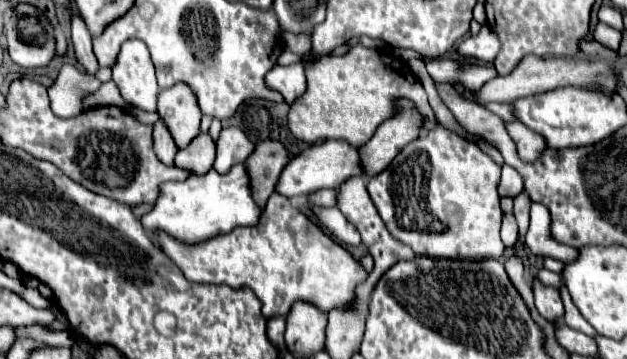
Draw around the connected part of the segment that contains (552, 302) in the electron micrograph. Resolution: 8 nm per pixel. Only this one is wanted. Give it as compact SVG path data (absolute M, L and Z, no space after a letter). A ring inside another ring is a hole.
M534 278L532 290L534 290L534 304L536 304L536 310L540 312L542 318L554 322L554 320L560 320L560 318L564 316L562 298L560 298L560 292L558 292L556 288L546 286L546 284L542 284L538 278Z

